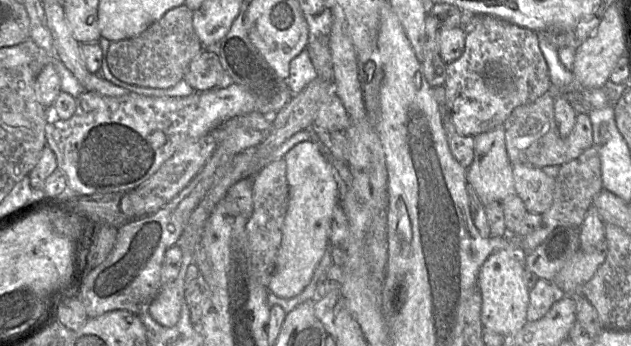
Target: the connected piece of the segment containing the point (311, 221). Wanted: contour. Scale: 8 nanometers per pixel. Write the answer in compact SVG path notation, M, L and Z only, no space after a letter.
M313 140L297 143L285 154L283 159L286 163L288 206L282 227L281 245L268 290L278 297L289 299L300 294L310 283L313 273L330 243L331 218L334 207L339 203L339 190L331 166Z

